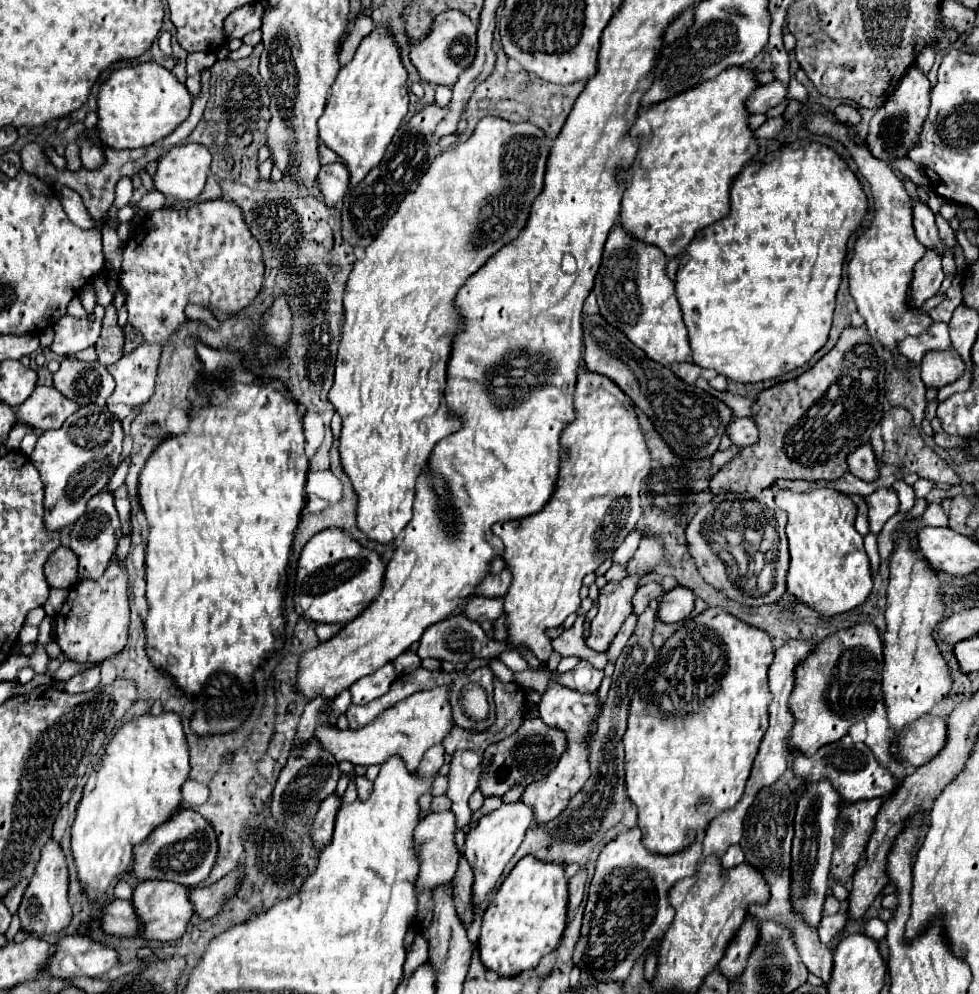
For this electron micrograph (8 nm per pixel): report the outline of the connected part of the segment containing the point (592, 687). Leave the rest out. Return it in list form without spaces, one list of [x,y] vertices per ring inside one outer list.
[[[578,664],[574,670],[570,670],[566,674],[554,672],[554,676],[558,678],[558,682],[562,682],[568,688],[574,688],[574,690],[580,690],[586,694],[594,694],[600,688],[604,672],[592,668],[590,664]]]

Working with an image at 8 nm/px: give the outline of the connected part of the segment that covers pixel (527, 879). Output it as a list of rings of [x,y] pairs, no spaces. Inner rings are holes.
[[[522,858],[506,876],[490,900],[480,928],[480,960],[498,976],[516,976],[534,970],[542,956],[556,950],[564,936],[568,910],[568,880],[564,866],[546,864],[536,858]]]

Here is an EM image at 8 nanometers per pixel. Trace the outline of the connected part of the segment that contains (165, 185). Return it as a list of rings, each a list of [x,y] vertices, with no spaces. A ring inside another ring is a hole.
[[[182,144],[170,148],[158,162],[154,188],[166,198],[194,200],[204,190],[212,154],[202,144]]]

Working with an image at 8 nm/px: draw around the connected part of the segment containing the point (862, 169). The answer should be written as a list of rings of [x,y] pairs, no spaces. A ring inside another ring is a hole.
[[[806,114],[804,116],[804,128],[812,134],[830,136],[838,140],[852,156],[852,160],[858,166],[858,172],[868,180],[872,188],[874,198],[874,218],[868,230],[864,230],[862,236],[858,236],[854,244],[854,256],[848,264],[848,278],[850,278],[850,294],[856,300],[860,316],[866,320],[868,332],[878,338],[890,352],[894,354],[894,360],[898,364],[908,364],[904,356],[898,354],[896,344],[900,338],[922,334],[932,320],[928,314],[920,314],[918,310],[912,310],[908,306],[908,286],[912,280],[914,264],[924,256],[924,248],[920,248],[920,242],[914,236],[912,226],[912,200],[904,190],[902,180],[894,174],[894,168],[886,162],[876,160],[868,148],[860,146],[856,138],[850,134],[850,128],[834,118],[828,118],[824,114]]]

